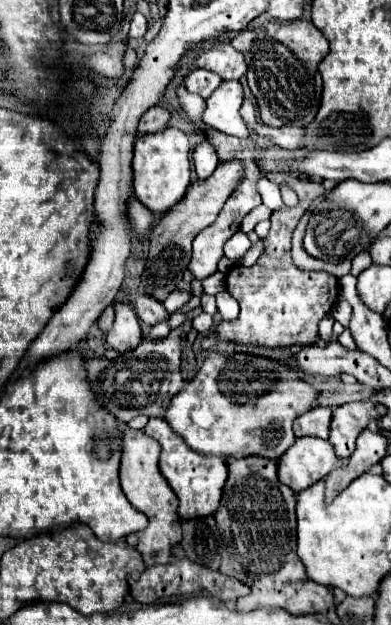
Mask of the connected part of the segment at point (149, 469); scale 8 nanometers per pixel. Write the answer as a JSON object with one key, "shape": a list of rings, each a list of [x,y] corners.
{"shape":[[[124,431],[124,451],[122,451],[122,465],[120,465],[120,483],[122,489],[128,497],[128,501],[148,517],[148,527],[132,533],[126,537],[126,543],[134,549],[138,549],[144,557],[144,563],[158,565],[158,563],[168,563],[172,557],[172,547],[182,541],[182,529],[178,521],[178,499],[176,493],[170,489],[170,485],[164,481],[160,467],[158,467],[158,457],[160,457],[160,445],[158,441],[146,437],[142,431]]]}

